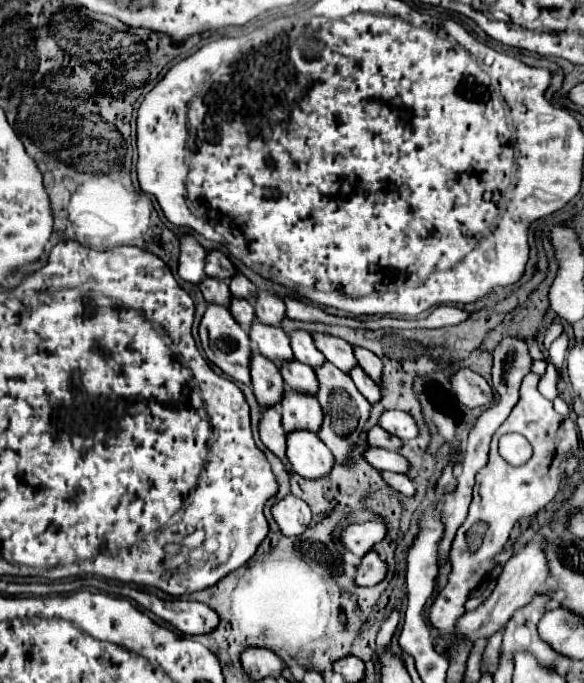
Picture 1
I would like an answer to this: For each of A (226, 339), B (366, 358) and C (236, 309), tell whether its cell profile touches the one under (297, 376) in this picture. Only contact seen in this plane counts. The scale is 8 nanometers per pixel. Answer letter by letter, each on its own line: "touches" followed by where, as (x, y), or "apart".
A: apart
B: apart
C: apart

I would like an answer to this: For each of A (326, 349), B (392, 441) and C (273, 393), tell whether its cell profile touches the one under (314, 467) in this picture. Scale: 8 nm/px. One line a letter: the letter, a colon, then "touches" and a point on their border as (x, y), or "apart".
A: apart
B: apart
C: apart

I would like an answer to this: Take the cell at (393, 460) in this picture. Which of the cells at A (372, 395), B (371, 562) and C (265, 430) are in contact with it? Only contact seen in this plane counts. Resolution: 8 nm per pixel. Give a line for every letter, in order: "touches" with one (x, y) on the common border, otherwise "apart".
A: apart
B: apart
C: apart

